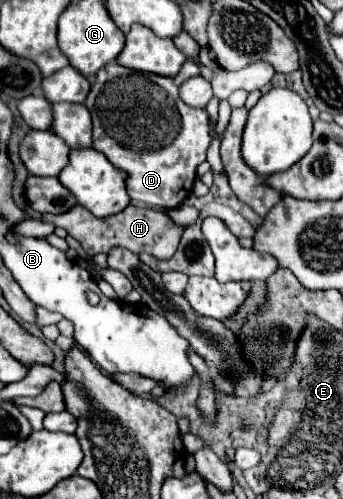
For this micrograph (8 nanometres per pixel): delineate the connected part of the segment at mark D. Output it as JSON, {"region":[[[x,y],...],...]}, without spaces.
{"region":[[[188,60],[176,78],[162,78],[158,74],[136,72],[110,62],[96,74],[96,80],[86,98],[86,108],[92,114],[94,122],[94,148],[102,152],[116,168],[128,172],[128,194],[136,204],[148,208],[174,210],[190,196],[196,180],[196,166],[206,160],[208,146],[212,142],[210,134],[210,116],[204,108],[190,108],[178,96],[178,88],[188,78],[200,74],[200,66]]]}

